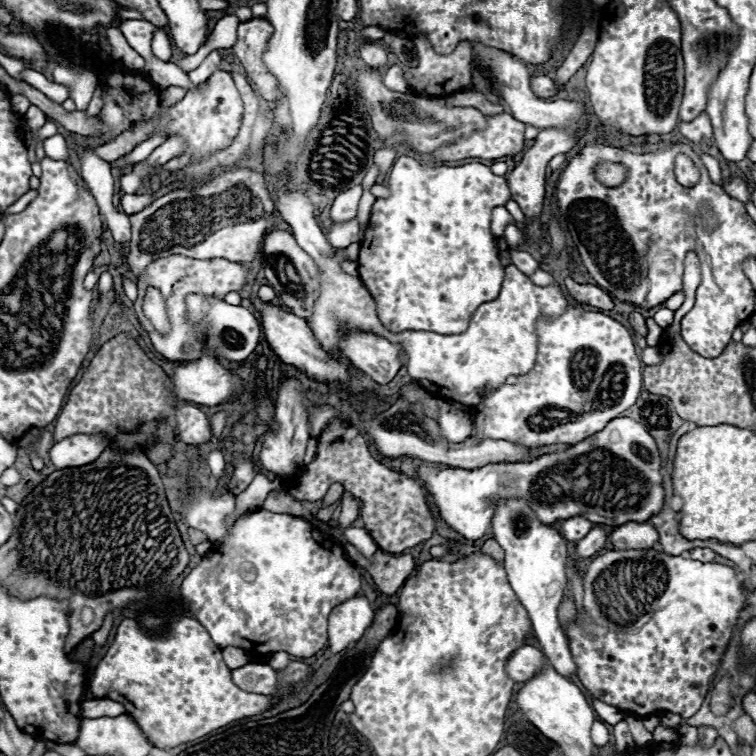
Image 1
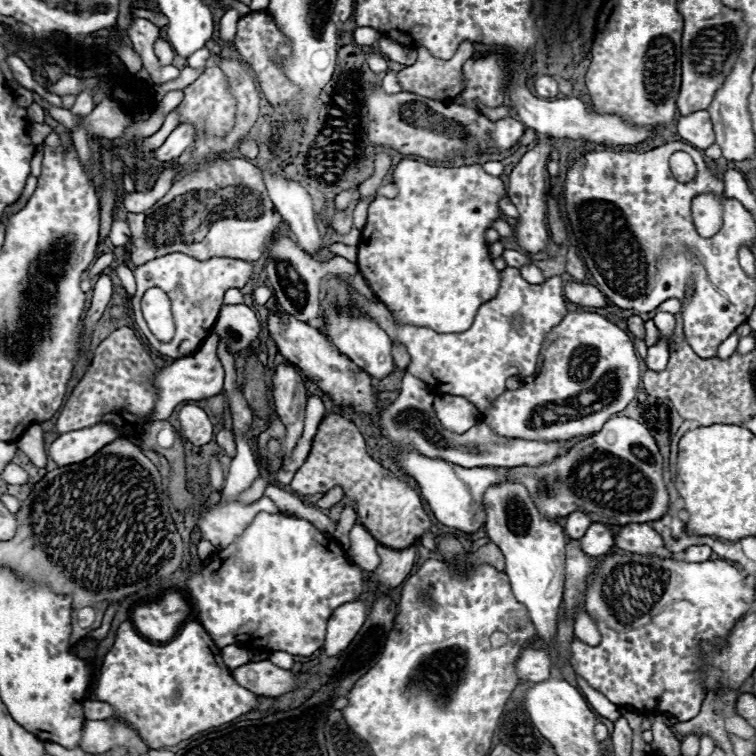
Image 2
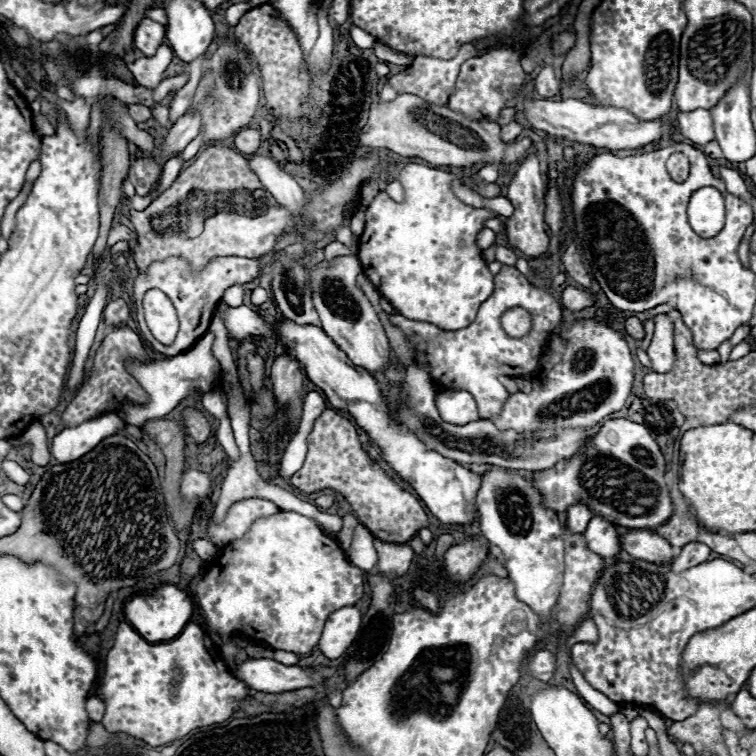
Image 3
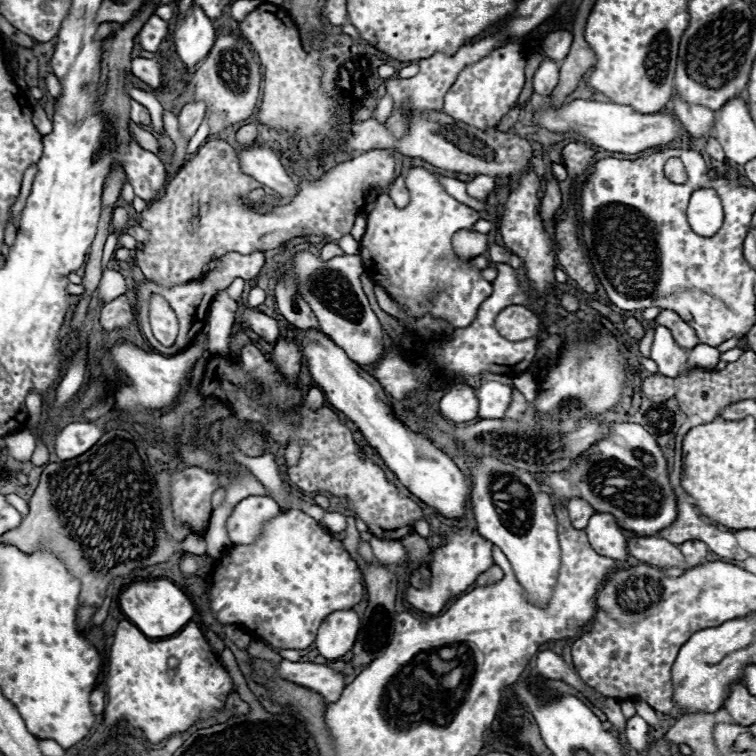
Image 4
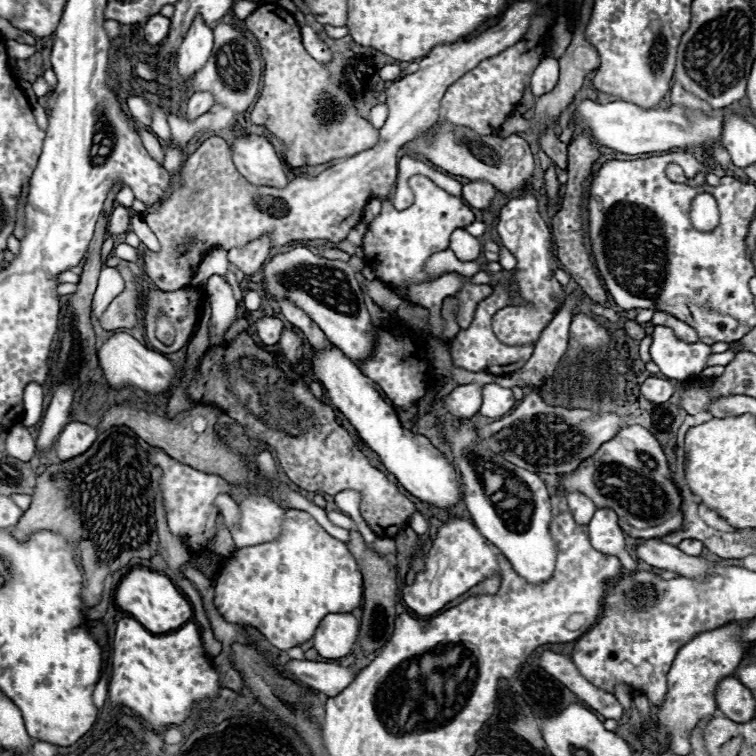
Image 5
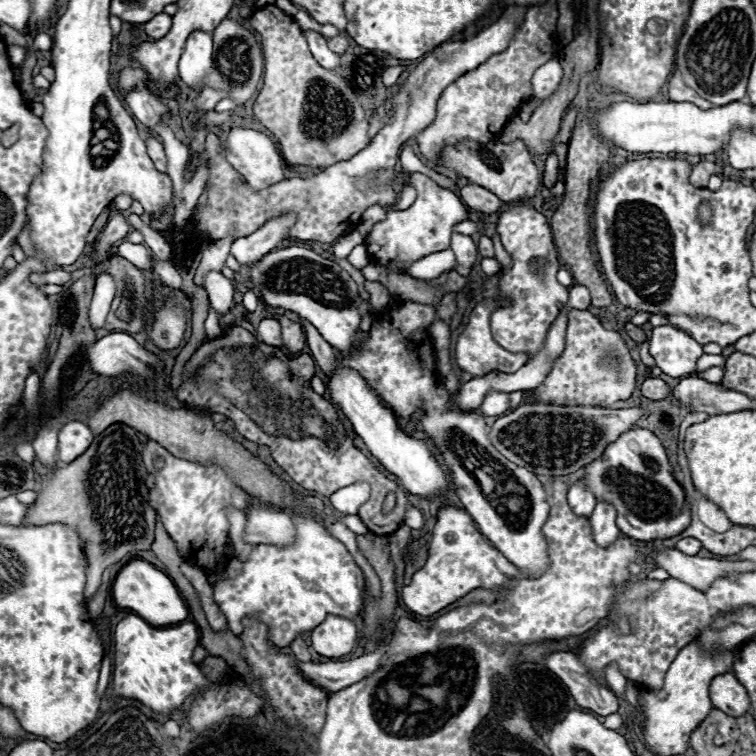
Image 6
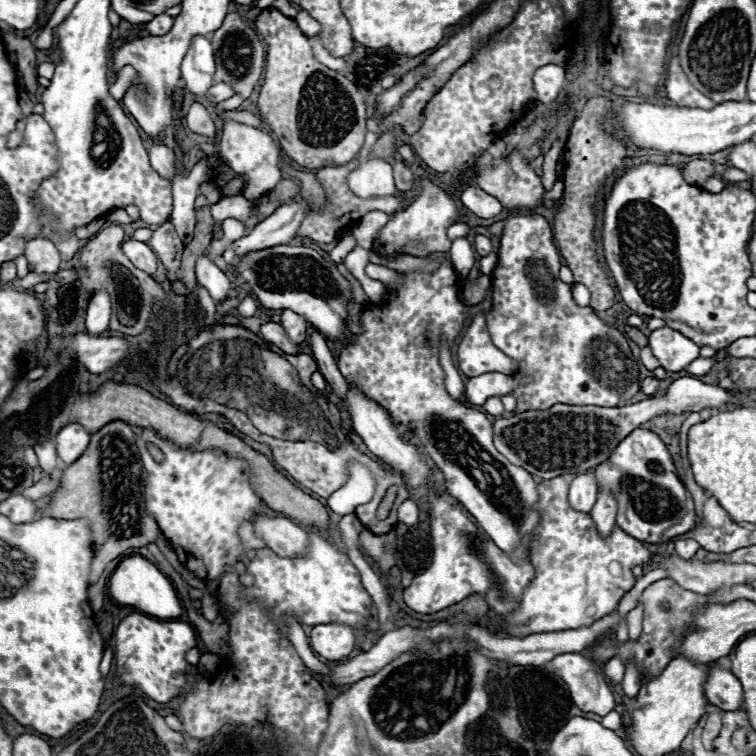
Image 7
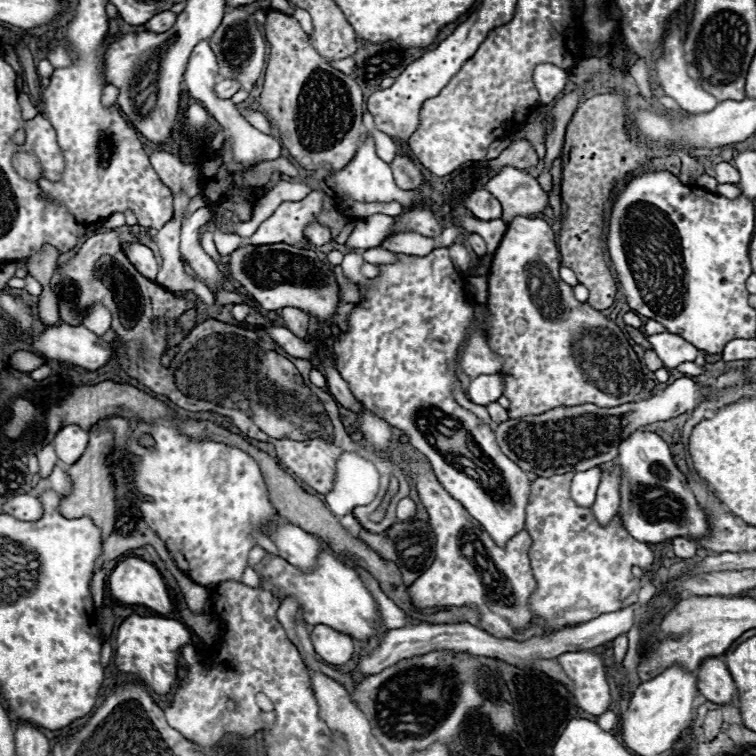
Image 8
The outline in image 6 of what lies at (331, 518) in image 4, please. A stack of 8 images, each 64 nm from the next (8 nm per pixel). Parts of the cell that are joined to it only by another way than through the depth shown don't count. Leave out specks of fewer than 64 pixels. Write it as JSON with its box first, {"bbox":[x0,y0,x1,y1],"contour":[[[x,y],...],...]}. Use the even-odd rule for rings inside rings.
{"bbox":[338,516,366,534],"contour":[[[344,516],[344,518],[338,518],[338,522],[342,522],[342,524],[346,524],[352,532],[356,532],[356,534],[364,534],[366,532],[366,526],[362,524],[362,520],[358,518],[358,516]]]}

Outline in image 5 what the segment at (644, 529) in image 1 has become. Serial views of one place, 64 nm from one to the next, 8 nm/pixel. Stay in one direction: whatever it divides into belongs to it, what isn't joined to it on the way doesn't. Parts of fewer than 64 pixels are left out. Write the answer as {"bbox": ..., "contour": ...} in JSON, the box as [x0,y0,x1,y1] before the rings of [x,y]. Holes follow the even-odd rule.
{"bbox":[634,538,714,578],"contour":[[[648,538],[640,542],[634,548],[634,554],[636,558],[640,558],[642,562],[654,568],[672,570],[672,572],[678,572],[678,576],[688,576],[688,578],[706,576],[714,566],[714,562],[708,562],[704,558],[692,558],[680,552],[676,546],[662,542],[660,538]]]}

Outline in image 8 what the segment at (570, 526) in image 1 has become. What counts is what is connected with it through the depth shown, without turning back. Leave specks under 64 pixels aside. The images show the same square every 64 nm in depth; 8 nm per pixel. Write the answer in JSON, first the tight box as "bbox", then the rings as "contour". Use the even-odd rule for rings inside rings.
{"bbox":[570,468,602,508],"contour":[[[590,468],[586,472],[576,472],[572,486],[570,486],[570,494],[572,500],[580,506],[580,508],[590,508],[594,504],[596,498],[596,490],[600,484],[600,476],[602,476],[602,468]]]}

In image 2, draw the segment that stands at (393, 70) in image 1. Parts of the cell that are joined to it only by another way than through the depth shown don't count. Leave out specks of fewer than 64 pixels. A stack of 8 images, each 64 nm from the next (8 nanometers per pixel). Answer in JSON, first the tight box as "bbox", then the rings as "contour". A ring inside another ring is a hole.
{"bbox":[382,70,402,94],"contour":[[[388,70],[388,72],[386,72],[386,76],[382,78],[382,90],[384,90],[384,92],[388,92],[388,94],[402,92],[402,86],[400,86],[400,84],[398,84],[398,80],[396,80],[396,72],[392,72],[392,70]]]}

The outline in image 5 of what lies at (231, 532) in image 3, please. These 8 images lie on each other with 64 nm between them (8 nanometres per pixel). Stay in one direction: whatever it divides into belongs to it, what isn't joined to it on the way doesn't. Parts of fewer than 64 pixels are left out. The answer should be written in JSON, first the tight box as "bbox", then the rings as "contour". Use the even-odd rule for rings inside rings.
{"bbox":[232,494,284,548],"contour":[[[248,494],[240,502],[240,520],[232,530],[238,548],[274,540],[280,534],[284,508],[264,494]]]}

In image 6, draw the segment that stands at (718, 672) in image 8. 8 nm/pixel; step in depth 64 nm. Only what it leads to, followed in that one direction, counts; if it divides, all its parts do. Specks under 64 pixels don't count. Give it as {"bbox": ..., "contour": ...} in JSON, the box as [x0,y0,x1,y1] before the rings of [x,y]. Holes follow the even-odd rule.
{"bbox":[710,672,750,718],"contour":[[[732,672],[720,674],[710,684],[710,700],[714,708],[732,718],[740,718],[750,712],[750,696],[746,688],[736,680]]]}

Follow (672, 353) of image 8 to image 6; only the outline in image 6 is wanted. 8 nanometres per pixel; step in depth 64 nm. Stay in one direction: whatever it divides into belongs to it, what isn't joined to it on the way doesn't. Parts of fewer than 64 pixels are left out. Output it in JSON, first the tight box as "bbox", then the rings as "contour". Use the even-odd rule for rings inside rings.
{"bbox":[650,326,704,378],"contour":[[[658,326],[652,330],[650,354],[664,374],[684,378],[696,374],[696,362],[704,354],[704,346],[674,326]]]}

